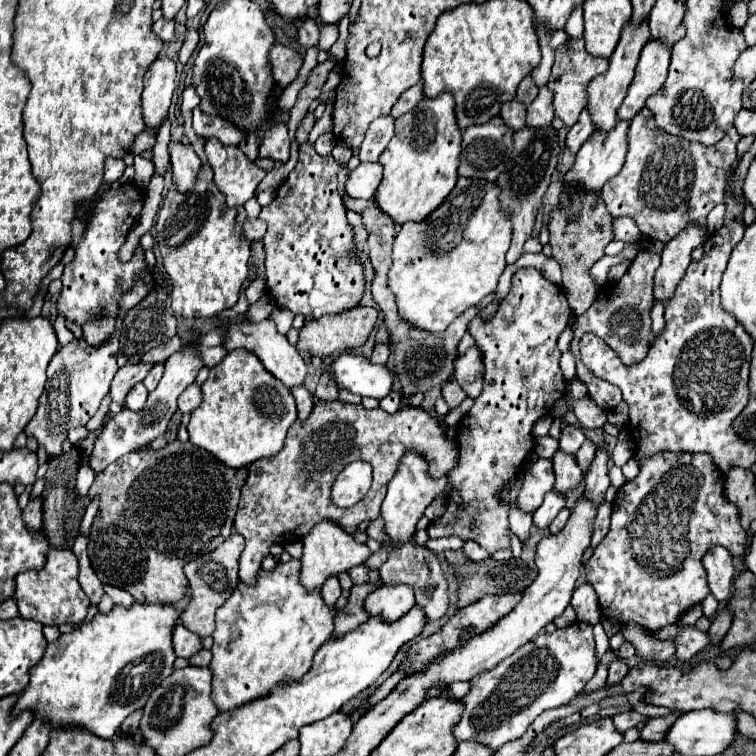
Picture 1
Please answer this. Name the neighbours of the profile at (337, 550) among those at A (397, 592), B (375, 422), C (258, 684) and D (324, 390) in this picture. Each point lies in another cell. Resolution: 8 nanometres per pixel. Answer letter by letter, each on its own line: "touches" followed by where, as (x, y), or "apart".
A: apart
B: touches (330, 520)
C: touches (299, 579)
D: apart

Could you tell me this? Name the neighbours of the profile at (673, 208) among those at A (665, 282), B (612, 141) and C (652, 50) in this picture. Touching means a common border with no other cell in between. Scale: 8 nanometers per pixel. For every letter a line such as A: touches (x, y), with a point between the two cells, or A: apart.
A: touches (684, 228)
B: touches (624, 159)
C: touches (637, 112)

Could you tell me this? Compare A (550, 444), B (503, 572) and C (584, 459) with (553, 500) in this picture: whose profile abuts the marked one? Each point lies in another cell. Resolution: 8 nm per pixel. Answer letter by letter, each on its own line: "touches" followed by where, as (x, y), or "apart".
A: apart
B: apart
C: apart

